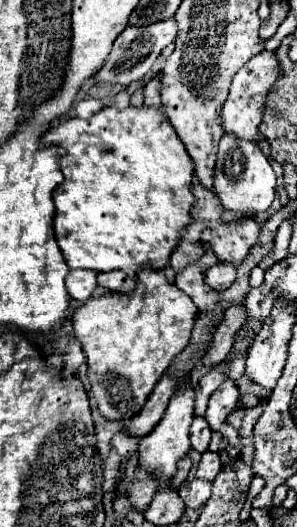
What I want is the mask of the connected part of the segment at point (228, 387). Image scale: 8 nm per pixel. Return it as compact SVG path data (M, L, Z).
M233 380L223 382L209 398L209 406L207 406L207 414L205 420L211 424L211 428L215 432L221 430L221 426L225 424L223 420L237 408L239 402L239 390L235 386Z

